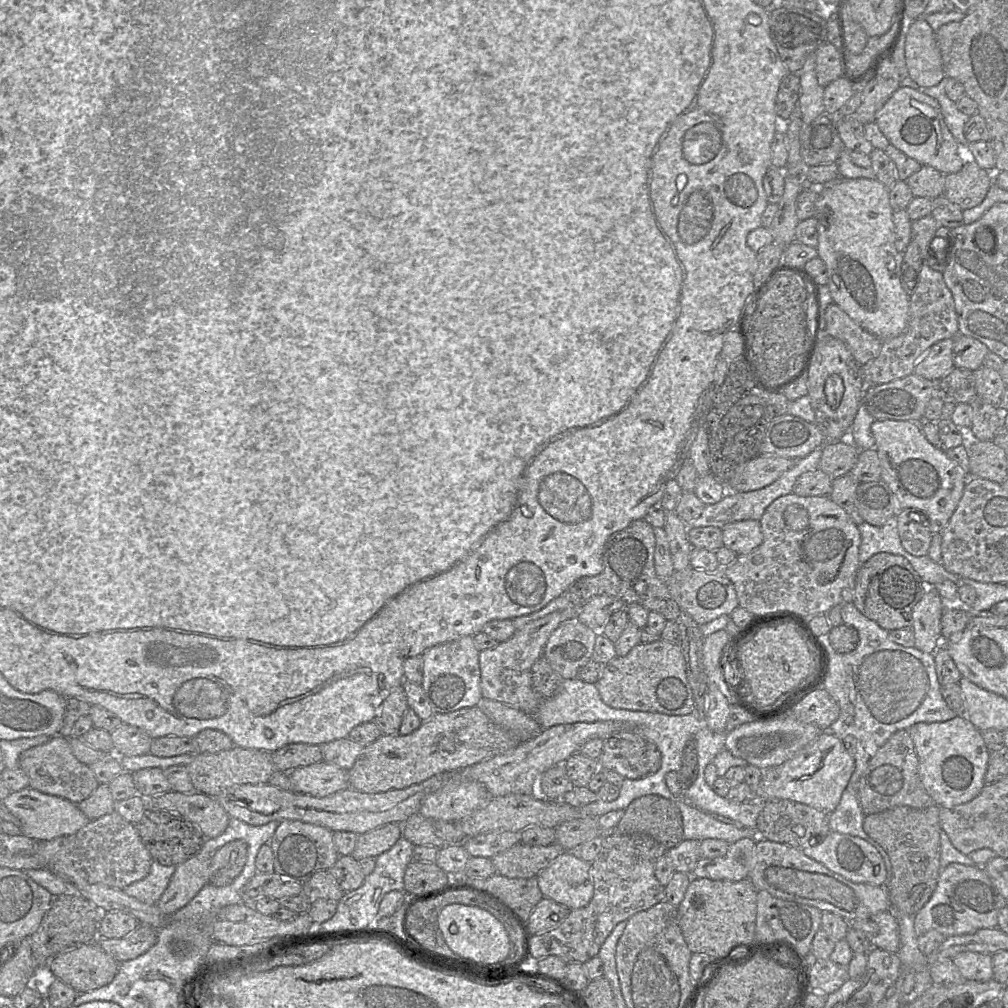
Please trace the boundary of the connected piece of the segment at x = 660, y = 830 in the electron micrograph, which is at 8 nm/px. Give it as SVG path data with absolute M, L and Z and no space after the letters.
M649 794L634 799L610 831L619 834L644 833L666 849L683 840L682 814L674 801Z

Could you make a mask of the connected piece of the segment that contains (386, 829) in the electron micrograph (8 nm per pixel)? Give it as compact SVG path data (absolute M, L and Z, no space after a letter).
M389 823L358 836L351 856L356 860L366 857L377 857L388 851L402 837L402 826Z

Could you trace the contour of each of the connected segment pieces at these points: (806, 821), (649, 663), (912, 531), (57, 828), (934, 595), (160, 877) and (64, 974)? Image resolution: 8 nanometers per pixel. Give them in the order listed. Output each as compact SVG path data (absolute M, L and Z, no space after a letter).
M785 799L766 800L756 823L759 838L804 849L820 843L831 831L829 814L808 805Z
M662 639L639 643L625 656L615 656L603 665L595 686L601 700L616 709L687 715L694 712L695 708L680 645Z
M903 509L896 518L898 534L904 549L916 557L927 555L933 534L925 526L921 515L912 509Z
M30 787L11 792L2 803L21 821L22 835L35 841L49 841L73 834L90 822L77 804Z
M935 588L923 594L912 611L914 647L926 653L934 653L941 646L942 611L942 598Z
M153 860L147 876L123 890L143 903L156 904L168 887L175 870L176 866L164 866Z
M93 941L54 956L47 966L57 979L80 994L112 982L119 962Z

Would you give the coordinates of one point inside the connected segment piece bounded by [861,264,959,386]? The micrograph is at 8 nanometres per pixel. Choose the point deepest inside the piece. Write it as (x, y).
(932, 317)

